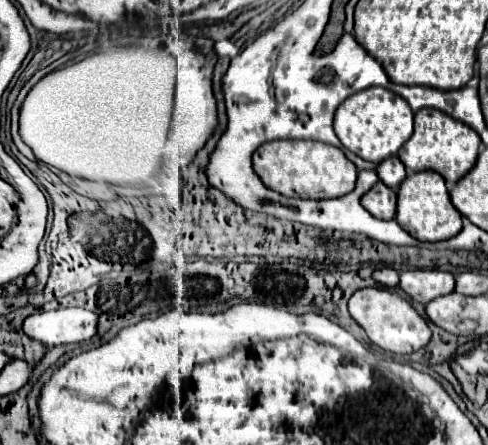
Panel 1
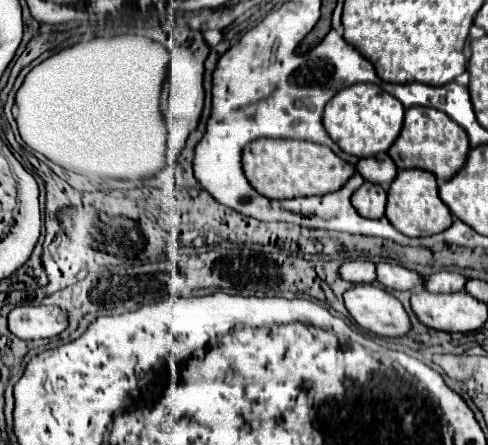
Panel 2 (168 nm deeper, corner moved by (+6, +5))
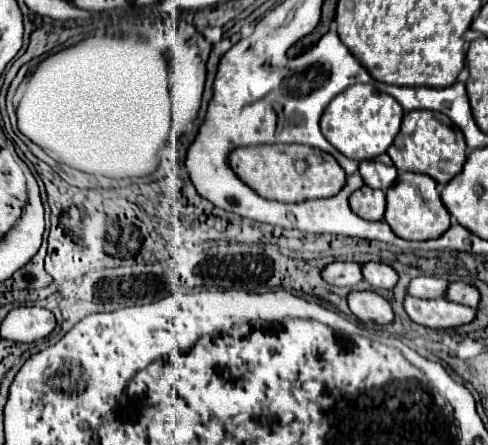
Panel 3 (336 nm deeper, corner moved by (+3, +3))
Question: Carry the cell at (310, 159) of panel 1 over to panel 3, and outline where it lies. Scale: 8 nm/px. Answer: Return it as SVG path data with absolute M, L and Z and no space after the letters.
M251 145L237 147L229 155L229 163L239 179L257 195L271 201L295 203L319 197L333 197L345 187L345 171L325 151L307 145Z

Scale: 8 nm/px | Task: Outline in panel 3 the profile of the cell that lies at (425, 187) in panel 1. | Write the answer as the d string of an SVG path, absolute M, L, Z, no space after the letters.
M399 173L391 189L387 189L387 211L385 219L395 231L395 235L407 241L427 241L437 239L443 231L449 229L449 211L443 207L443 201L437 191L437 183L421 173Z

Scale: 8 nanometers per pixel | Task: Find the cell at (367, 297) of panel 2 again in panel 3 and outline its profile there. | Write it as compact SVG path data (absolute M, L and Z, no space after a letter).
M351 291L347 301L353 315L363 323L373 321L379 325L389 325L395 321L393 307L385 297L381 297L375 291Z

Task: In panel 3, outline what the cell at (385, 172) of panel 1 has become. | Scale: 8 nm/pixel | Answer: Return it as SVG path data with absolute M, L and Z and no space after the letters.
M381 155L381 157L369 159L369 161L361 161L359 175L363 177L365 185L369 185L371 189L387 191L397 179L397 169L391 163L389 155Z

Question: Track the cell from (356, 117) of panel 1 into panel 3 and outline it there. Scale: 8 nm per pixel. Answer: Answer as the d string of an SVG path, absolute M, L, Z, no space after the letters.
M353 85L327 105L321 117L321 133L339 153L347 155L349 159L375 159L393 143L395 135L399 133L403 113L403 107L391 95L377 91L373 85Z

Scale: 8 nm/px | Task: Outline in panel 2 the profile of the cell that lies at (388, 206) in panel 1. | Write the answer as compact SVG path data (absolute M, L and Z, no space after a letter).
M362 183L362 187L358 187L352 195L352 205L362 217L380 219L386 207L386 191L374 183Z

